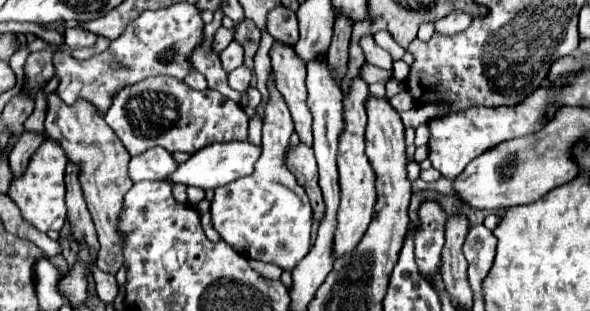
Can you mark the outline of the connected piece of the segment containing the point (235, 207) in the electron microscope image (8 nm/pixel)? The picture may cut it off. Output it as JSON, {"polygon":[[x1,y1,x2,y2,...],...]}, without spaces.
{"polygon":[[272,71,268,75,266,87,268,103,264,107,262,119,262,157,258,159,258,165,252,175,216,189,210,215,214,229,242,257,276,263,282,269,290,271,310,249,312,209,304,189,298,185,296,177,284,167,282,161,288,147,288,139,294,133,294,121,290,117,282,93,276,89]]}

